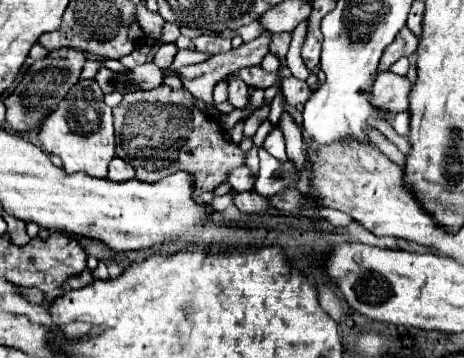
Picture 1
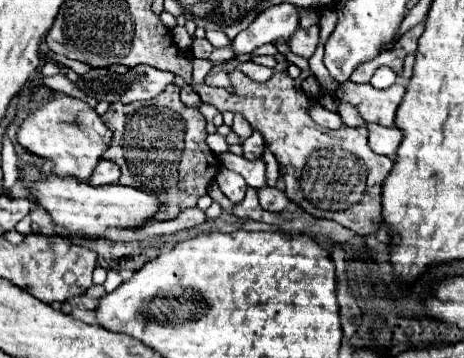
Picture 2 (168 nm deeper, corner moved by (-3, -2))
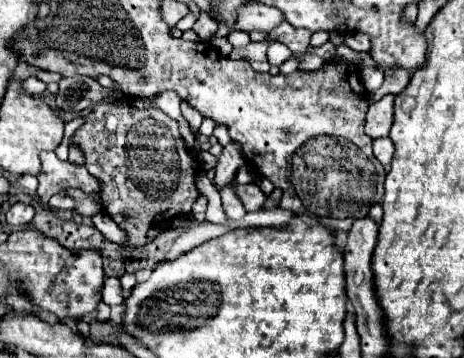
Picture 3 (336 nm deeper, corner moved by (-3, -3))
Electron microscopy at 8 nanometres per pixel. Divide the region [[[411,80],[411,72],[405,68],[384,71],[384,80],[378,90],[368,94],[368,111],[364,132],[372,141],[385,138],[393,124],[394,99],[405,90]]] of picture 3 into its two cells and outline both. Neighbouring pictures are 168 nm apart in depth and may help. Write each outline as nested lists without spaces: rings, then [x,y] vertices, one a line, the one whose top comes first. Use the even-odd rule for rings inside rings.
[[[396,68],[384,71],[384,80],[378,90],[368,94],[369,102],[381,100],[383,96],[400,94],[411,80],[411,72],[405,68]]]
[[[387,95],[376,102],[368,102],[364,132],[372,141],[385,138],[390,133],[393,124],[394,99],[394,95]]]

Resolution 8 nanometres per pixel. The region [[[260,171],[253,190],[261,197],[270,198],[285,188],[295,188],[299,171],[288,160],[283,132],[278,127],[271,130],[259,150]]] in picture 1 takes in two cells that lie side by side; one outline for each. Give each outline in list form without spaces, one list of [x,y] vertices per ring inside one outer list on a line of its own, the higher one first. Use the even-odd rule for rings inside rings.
[[[278,127],[271,130],[265,138],[262,146],[269,155],[275,157],[276,161],[284,162],[288,160],[286,152],[286,143],[284,140],[283,132]]]
[[[260,148],[258,155],[260,171],[254,182],[254,191],[261,197],[270,198],[285,188],[295,188],[299,171],[296,170],[294,162],[276,161],[275,157],[269,155],[263,148]]]

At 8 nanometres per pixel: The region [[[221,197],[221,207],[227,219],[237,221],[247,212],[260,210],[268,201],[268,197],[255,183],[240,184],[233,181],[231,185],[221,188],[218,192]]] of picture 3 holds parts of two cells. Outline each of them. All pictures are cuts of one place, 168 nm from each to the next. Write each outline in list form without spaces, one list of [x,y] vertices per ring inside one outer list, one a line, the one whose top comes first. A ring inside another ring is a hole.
[[[233,181],[231,187],[234,190],[238,199],[247,212],[254,212],[260,210],[263,205],[268,201],[268,197],[260,190],[259,186],[255,183],[240,184],[240,182]]]
[[[231,185],[221,188],[218,193],[221,197],[221,207],[228,220],[237,221],[247,215],[247,210],[244,209],[241,200],[238,199]]]

